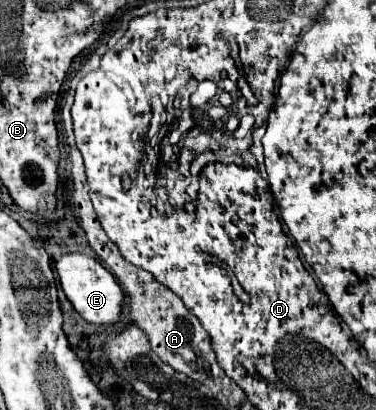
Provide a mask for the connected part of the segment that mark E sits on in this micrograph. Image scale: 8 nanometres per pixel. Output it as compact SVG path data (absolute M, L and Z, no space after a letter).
M81 253L63 255L57 261L57 273L59 273L59 281L61 281L61 287L67 295L67 299L71 301L75 311L85 321L89 321L91 325L97 325L97 327L105 327L105 329L119 323L121 307L125 301L125 291L97 259L81 255Z

